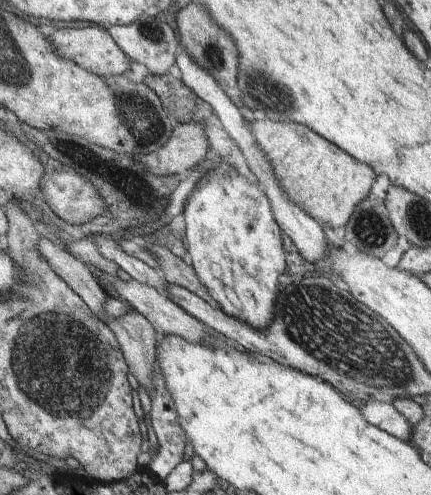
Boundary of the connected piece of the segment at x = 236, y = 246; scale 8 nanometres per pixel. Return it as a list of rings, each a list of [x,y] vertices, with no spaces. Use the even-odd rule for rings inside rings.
[[[222,163],[210,172],[216,172],[208,183],[195,186],[186,202],[185,247],[188,249],[199,281],[208,294],[231,317],[247,322],[256,330],[264,330],[273,321],[279,291],[279,275],[285,269],[285,254],[281,228],[272,214],[268,197],[258,182],[238,174],[235,167]]]

